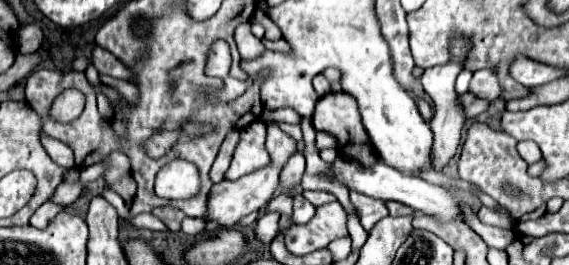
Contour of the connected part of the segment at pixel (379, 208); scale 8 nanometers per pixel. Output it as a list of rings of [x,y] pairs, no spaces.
[[[350,191],[350,201],[358,211],[358,217],[360,217],[364,231],[370,231],[382,217],[388,215],[386,203],[380,199],[372,199],[372,197],[362,195],[358,191]]]

